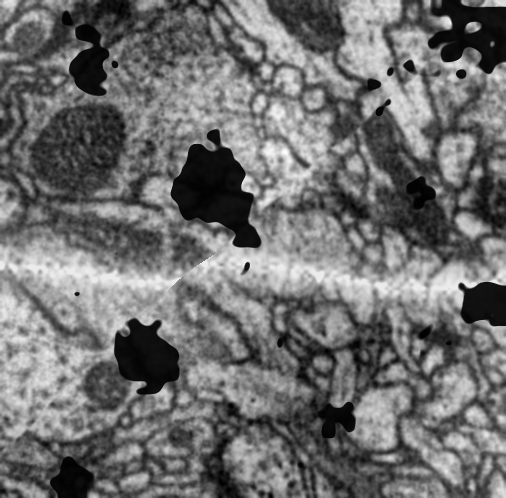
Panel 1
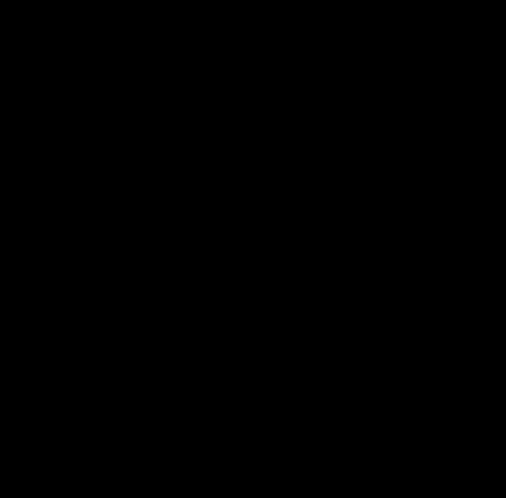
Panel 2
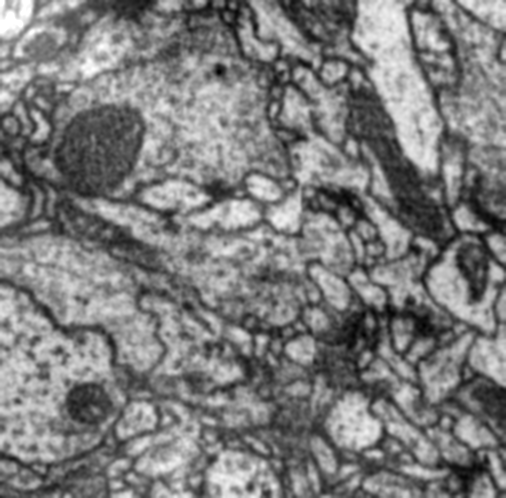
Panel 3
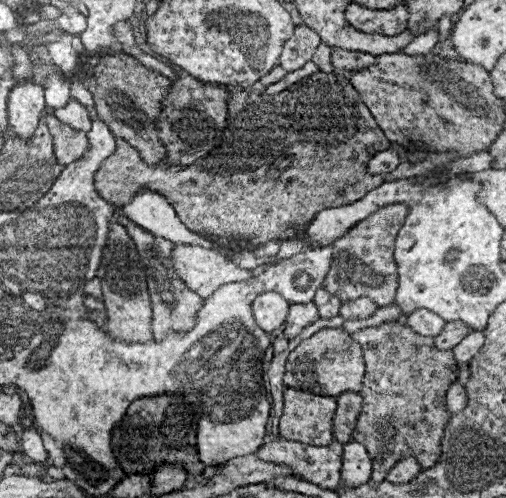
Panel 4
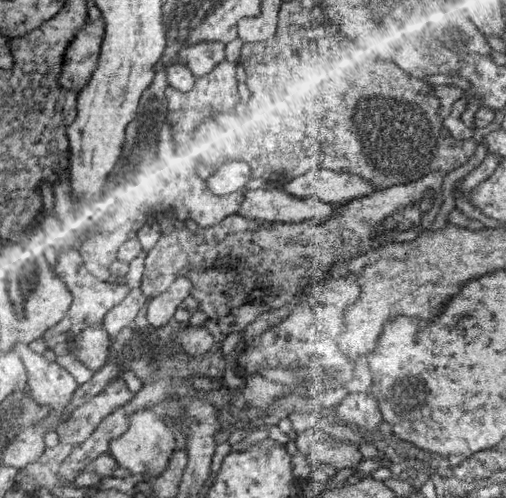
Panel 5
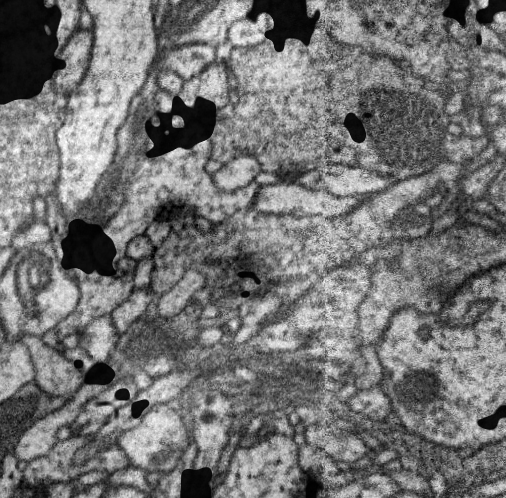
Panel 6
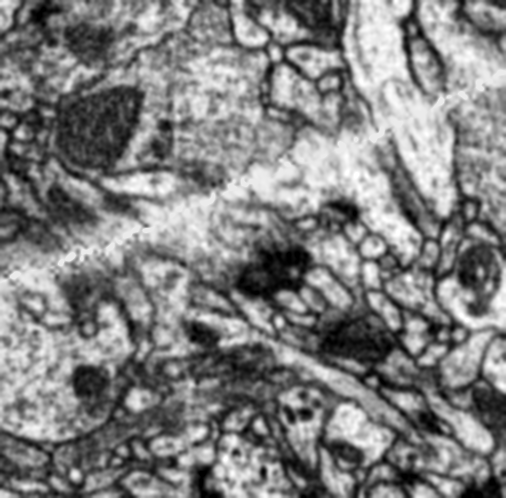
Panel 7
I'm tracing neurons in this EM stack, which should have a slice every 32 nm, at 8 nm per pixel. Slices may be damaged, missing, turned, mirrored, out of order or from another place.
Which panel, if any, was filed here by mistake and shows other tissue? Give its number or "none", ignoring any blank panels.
4

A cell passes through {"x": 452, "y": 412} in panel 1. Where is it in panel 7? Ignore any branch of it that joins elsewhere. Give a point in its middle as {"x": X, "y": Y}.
{"x": 460, "y": 369}

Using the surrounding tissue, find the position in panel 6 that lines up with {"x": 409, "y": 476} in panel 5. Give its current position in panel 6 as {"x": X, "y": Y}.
{"x": 419, "y": 471}

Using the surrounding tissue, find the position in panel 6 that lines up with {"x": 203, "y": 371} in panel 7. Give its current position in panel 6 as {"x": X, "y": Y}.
{"x": 309, "y": 374}

